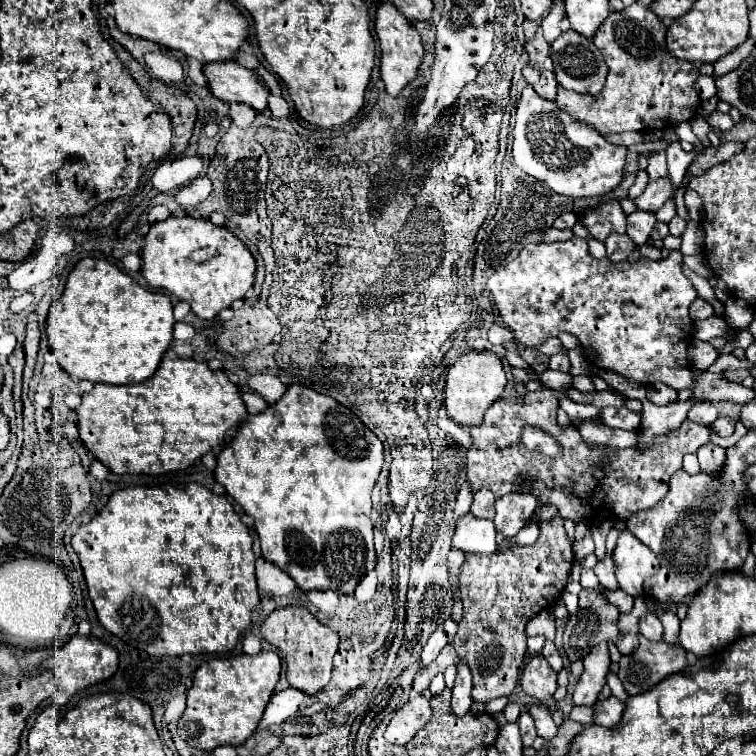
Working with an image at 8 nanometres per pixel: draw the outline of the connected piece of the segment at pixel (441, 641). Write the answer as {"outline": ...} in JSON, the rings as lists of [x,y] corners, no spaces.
{"outline":[[[438,627],[432,635],[430,635],[430,639],[426,641],[426,645],[424,645],[424,651],[422,651],[422,657],[420,657],[420,663],[422,665],[428,665],[428,663],[432,663],[436,657],[438,657],[438,653],[448,645],[448,635],[446,635],[446,631],[442,629],[442,627]]]}

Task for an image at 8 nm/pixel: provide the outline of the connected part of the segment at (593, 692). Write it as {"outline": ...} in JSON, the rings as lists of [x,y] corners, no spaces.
{"outline":[[[600,643],[584,657],[584,673],[572,693],[572,703],[592,707],[598,699],[598,693],[606,685],[608,671],[610,671],[610,651],[606,643]]]}

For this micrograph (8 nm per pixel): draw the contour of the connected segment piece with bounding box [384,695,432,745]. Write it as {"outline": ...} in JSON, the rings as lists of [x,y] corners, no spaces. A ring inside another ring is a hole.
{"outline":[[[416,695],[392,715],[384,737],[390,743],[406,745],[414,737],[414,733],[418,729],[422,729],[422,725],[426,725],[426,721],[430,717],[432,717],[430,701],[426,697],[422,697],[422,695]]]}

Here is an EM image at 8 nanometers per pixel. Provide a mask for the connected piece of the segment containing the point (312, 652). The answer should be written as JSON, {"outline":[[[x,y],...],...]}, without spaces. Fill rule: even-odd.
{"outline":[[[280,607],[274,609],[260,625],[262,637],[282,651],[286,659],[286,679],[292,687],[316,695],[332,675],[332,657],[338,651],[338,633],[322,625],[306,607]],[[330,663],[330,665],[328,665]]]}

